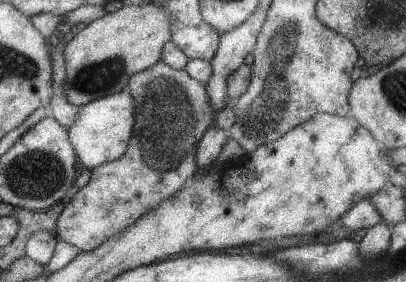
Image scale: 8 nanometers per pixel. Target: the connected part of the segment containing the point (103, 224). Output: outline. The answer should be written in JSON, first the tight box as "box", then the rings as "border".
{"box":[57,60,214,252],"border":[[[160,60],[151,67],[132,75],[126,91],[131,94],[133,104],[135,104],[134,132],[128,150],[118,160],[91,170],[87,185],[78,190],[57,220],[58,238],[80,248],[82,252],[98,248],[129,224],[138,222],[142,215],[151,211],[151,208],[161,200],[175,195],[187,182],[187,178],[196,174],[196,145],[199,143],[199,138],[203,136],[203,132],[212,126],[214,113],[211,111],[205,86],[188,76],[183,68],[170,68]]]}

